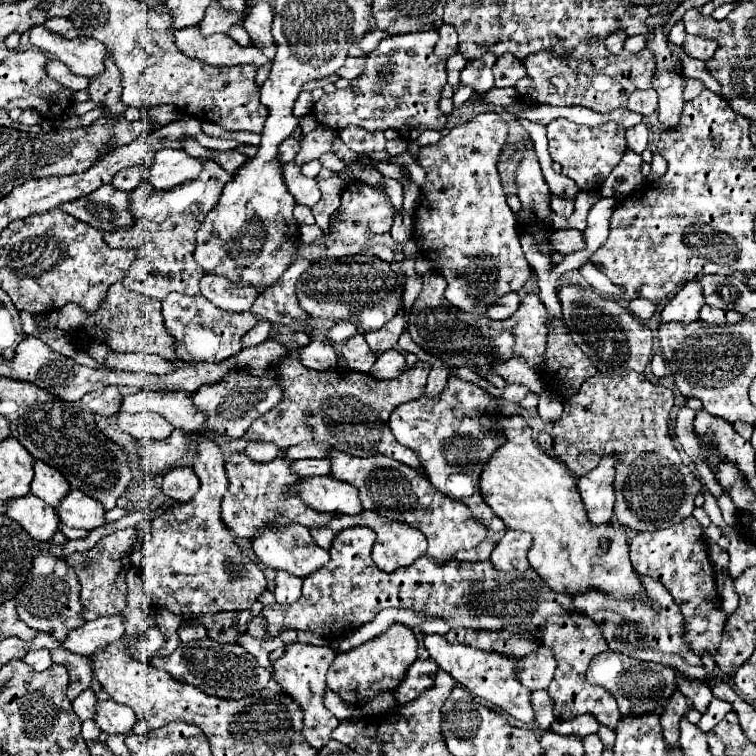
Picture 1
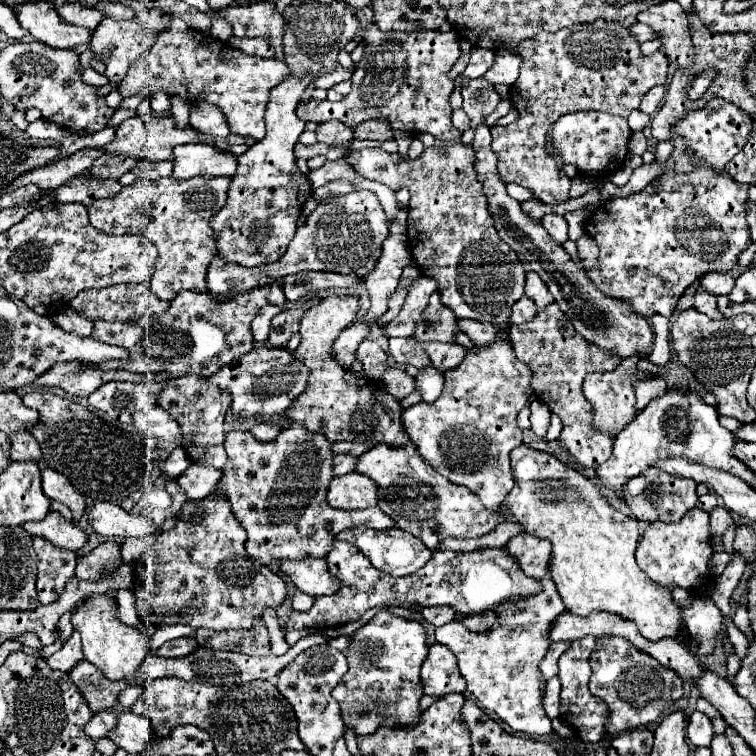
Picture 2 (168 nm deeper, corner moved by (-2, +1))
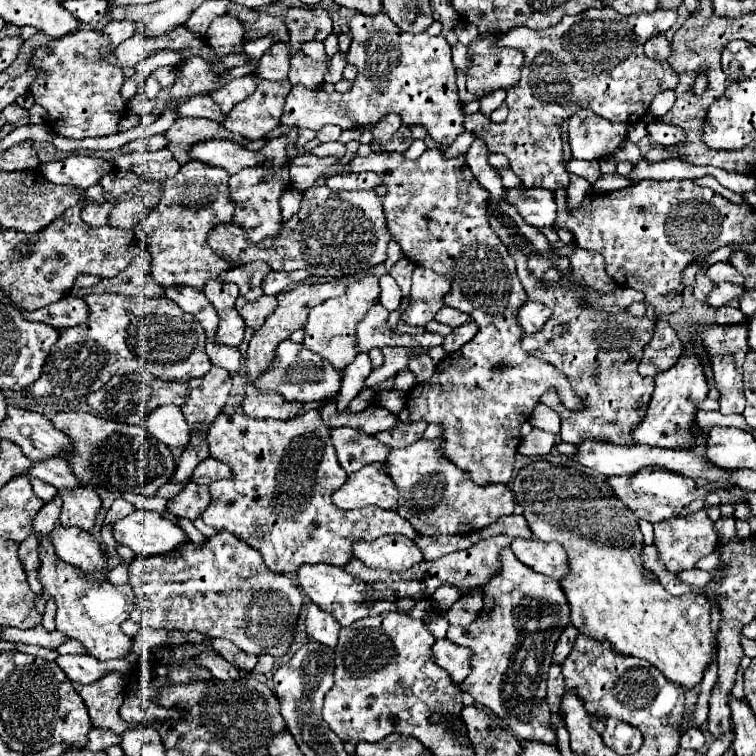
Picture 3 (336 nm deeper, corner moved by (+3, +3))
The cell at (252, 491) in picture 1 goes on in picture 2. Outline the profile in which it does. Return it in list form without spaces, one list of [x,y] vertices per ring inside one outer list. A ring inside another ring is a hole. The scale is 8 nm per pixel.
[[[299,424],[285,428],[277,440],[261,444],[249,430],[233,430],[225,438],[229,464],[223,468],[221,488],[231,502],[233,516],[247,532],[247,552],[265,566],[275,566],[279,558],[301,560],[301,556],[329,554],[333,536],[345,528],[365,524],[385,530],[393,526],[389,516],[379,510],[345,512],[325,504],[331,472],[331,444],[325,436],[305,432]]]

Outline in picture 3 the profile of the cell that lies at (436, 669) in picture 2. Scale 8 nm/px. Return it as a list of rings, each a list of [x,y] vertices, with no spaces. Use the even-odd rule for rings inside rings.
[[[446,638],[436,640],[434,658],[436,658],[436,664],[440,668],[444,668],[456,684],[462,684],[464,678],[472,670],[472,666],[470,666],[472,650],[464,648],[464,646],[458,646],[458,644],[454,644],[454,642],[446,640]]]

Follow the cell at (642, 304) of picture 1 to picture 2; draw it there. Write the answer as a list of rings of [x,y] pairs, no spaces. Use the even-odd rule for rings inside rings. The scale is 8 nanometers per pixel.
[[[651,314],[649,322],[655,326],[655,346],[649,354],[649,360],[653,360],[653,364],[657,366],[665,366],[669,364],[669,318],[659,316],[659,314]]]

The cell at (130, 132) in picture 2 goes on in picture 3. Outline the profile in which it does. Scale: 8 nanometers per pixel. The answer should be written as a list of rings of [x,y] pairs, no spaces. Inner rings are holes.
[[[178,118],[174,126],[166,132],[166,138],[170,140],[168,148],[172,150],[172,154],[180,164],[186,164],[190,160],[188,150],[192,144],[198,144],[198,142],[208,142],[212,138],[224,138],[236,144],[248,142],[244,136],[232,134],[222,124],[216,124],[206,118]]]

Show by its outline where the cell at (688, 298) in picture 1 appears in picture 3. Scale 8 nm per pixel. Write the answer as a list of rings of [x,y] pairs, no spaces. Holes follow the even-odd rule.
[[[718,262],[718,264],[710,266],[706,274],[712,278],[712,282],[714,282],[714,284],[718,284],[718,282],[744,284],[744,280],[746,280],[746,278],[744,278],[744,276],[742,276],[734,266],[730,266],[728,262]]]

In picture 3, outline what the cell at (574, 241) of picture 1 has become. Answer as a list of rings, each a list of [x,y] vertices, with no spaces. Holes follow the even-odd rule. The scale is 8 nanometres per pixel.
[[[516,186],[516,188],[506,188],[502,198],[508,204],[512,204],[524,218],[524,222],[528,222],[530,226],[544,228],[552,226],[552,222],[556,220],[556,202],[550,190]]]

